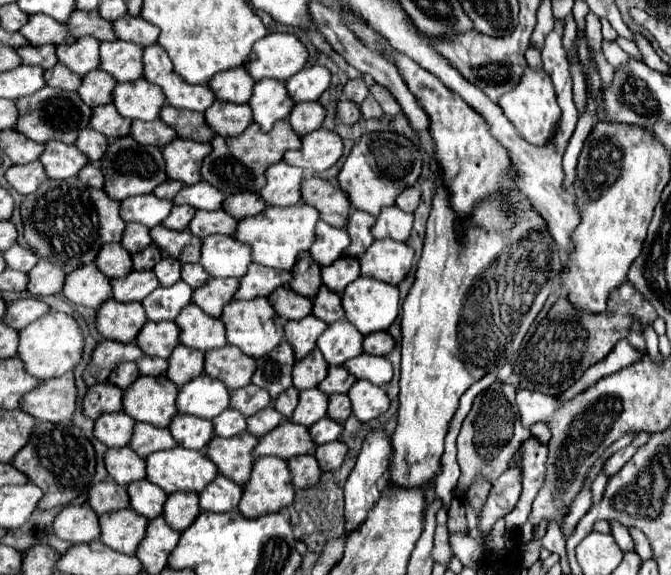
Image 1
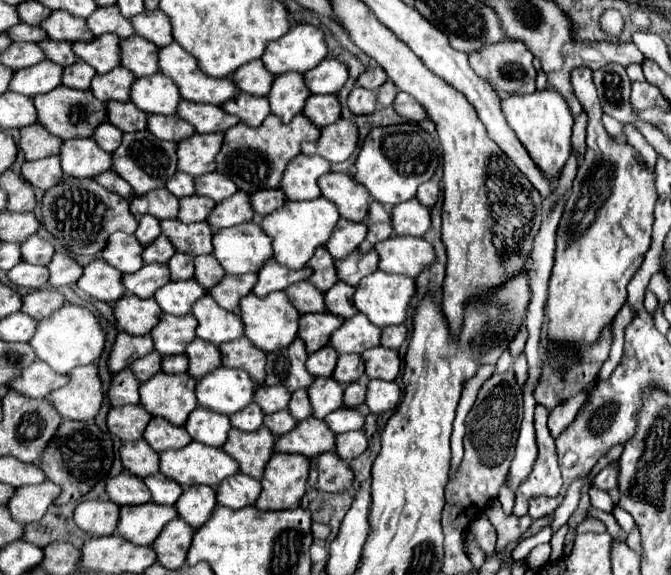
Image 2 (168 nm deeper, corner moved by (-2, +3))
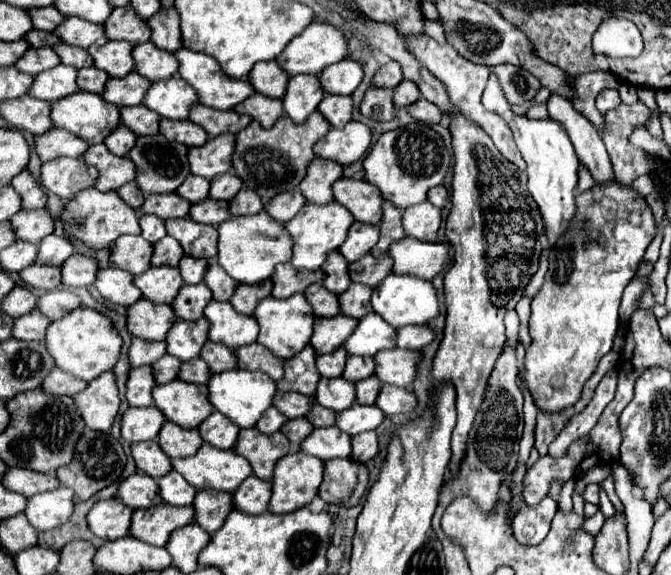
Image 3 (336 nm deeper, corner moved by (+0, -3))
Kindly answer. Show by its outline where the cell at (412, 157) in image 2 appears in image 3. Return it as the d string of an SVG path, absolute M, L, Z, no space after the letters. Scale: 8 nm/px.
M415 122L415 124L409 124L407 128L397 128L397 130L381 134L379 140L375 142L375 146L371 148L371 152L367 154L367 158L363 160L363 170L365 170L365 180L379 188L383 200L389 200L399 210L405 210L413 204L423 202L427 198L427 190L433 186L439 186L443 182L451 164L453 164L453 152L443 144L441 136L429 124Z

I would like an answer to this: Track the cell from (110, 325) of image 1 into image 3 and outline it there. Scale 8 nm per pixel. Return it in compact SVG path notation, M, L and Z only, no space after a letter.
M147 298L127 308L127 330L143 340L163 340L175 320L169 304L153 304Z

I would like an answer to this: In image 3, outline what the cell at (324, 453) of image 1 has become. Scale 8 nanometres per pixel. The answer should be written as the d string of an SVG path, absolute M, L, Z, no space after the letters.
M375 430L357 434L351 438L351 458L355 458L355 462L367 462L377 452L379 452L379 446L377 446Z

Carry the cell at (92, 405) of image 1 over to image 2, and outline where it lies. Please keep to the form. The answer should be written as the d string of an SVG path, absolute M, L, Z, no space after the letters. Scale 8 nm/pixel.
M131 368L121 370L115 374L111 390L109 390L109 400L111 406L125 406L125 404L137 404L139 402L139 386L141 382L135 378Z

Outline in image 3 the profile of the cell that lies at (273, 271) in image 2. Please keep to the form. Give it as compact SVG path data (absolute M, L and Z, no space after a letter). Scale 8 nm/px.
M279 264L279 266L275 266L275 274L271 276L271 282L273 282L271 296L289 298L295 292L303 292L309 284L323 280L323 276L325 274L321 270L305 272L305 270L295 270L289 264Z

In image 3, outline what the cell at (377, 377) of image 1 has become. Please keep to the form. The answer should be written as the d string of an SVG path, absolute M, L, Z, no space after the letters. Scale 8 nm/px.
M391 348L391 350L381 350L373 358L375 358L375 378L379 378L381 384L409 386L415 380L417 362L421 356L419 352Z

